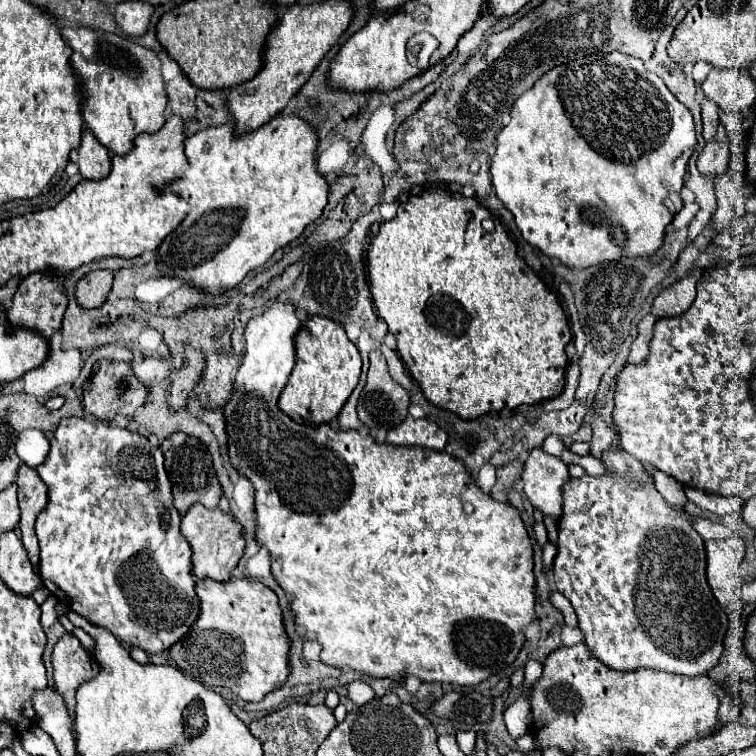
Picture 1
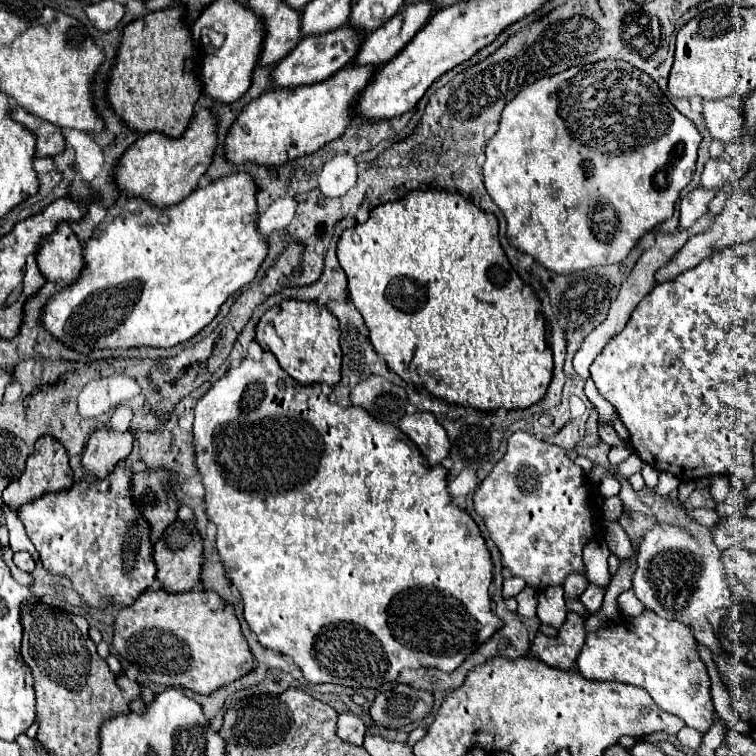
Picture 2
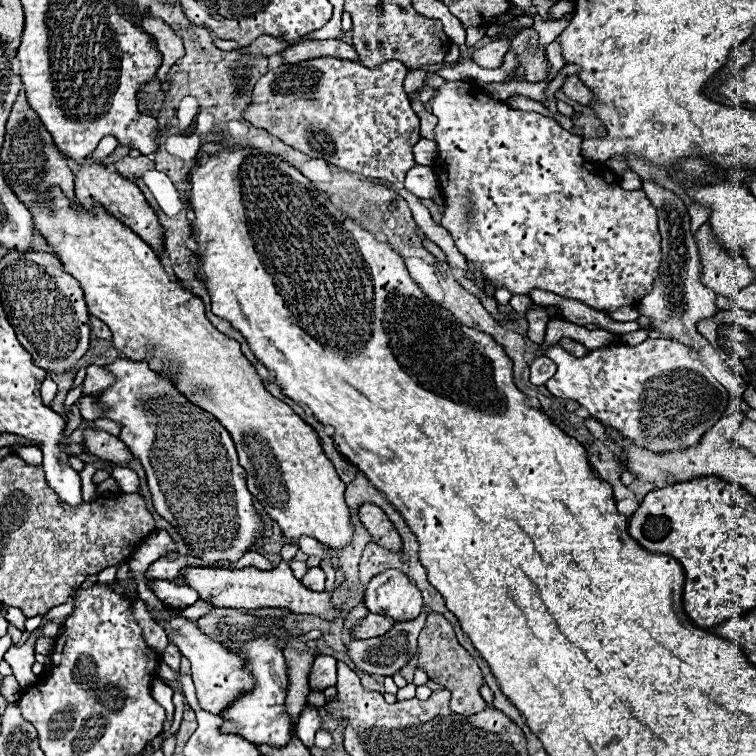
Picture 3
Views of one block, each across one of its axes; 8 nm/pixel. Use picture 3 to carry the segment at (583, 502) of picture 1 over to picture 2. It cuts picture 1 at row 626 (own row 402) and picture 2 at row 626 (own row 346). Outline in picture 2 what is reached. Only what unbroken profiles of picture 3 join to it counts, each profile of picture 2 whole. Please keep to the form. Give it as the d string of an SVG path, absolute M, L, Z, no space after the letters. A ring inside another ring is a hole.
M542 590L538 600L540 600L540 604L538 604L540 622L560 630L560 626L566 620L566 608L564 608L562 594L556 594L556 590ZM644 610L640 616L636 616L632 622L618 620L602 626L596 632L588 632L584 646L576 658L578 670L588 680L618 680L624 684L634 684L644 688L652 700L666 712L682 718L686 726L706 732L712 726L714 718L714 706L710 698L710 676L706 670L706 664L698 656L698 642L692 634L690 626L684 626L676 620L664 620L652 610Z

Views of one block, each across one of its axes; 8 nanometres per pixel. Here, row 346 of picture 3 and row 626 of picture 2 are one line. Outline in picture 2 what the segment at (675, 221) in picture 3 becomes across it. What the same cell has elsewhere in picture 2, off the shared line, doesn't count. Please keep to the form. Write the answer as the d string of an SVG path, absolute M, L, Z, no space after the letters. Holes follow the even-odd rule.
M656 522L638 548L638 568L634 572L632 586L638 600L646 608L654 610L660 618L680 620L692 626L694 636L702 646L714 654L730 656L722 650L718 638L714 636L712 624L708 622L708 614L734 604L720 554L722 552L716 546L710 546L710 552L702 550L702 546L688 530Z

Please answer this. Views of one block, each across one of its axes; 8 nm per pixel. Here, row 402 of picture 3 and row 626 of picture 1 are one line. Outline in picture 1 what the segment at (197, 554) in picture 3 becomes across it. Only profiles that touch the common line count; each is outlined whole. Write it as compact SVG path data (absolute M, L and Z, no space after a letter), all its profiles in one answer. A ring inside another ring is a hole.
M62 418L50 440L50 454L36 472L48 486L48 504L36 516L44 586L68 610L108 628L128 646L156 654L180 642L200 616L200 604L192 574L192 548L180 534L182 516L172 502L172 484L164 470L162 450L154 448L148 438L112 422Z

